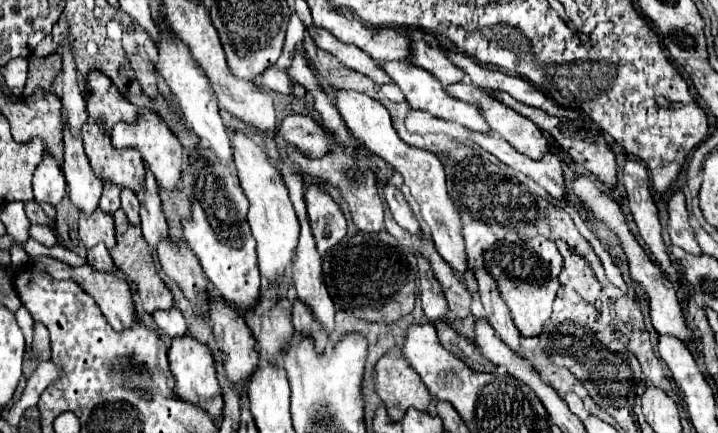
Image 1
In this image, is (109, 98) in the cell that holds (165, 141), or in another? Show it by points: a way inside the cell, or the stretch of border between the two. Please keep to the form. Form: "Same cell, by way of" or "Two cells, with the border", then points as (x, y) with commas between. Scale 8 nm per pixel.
Two cells, with the border (110, 134), (112, 128), (114, 128), (116, 124), (125, 122), (126, 124), (134, 125), (138, 121), (138, 118), (140, 117), (141, 109)

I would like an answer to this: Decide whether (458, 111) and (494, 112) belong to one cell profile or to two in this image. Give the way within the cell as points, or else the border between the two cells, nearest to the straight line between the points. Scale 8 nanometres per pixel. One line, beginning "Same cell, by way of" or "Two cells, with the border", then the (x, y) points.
Two cells, with the border (444, 87), (444, 90), (450, 96), (456, 97), (456, 100), (476, 105), (476, 108), (480, 109), (481, 115), (490, 127), (490, 134)

